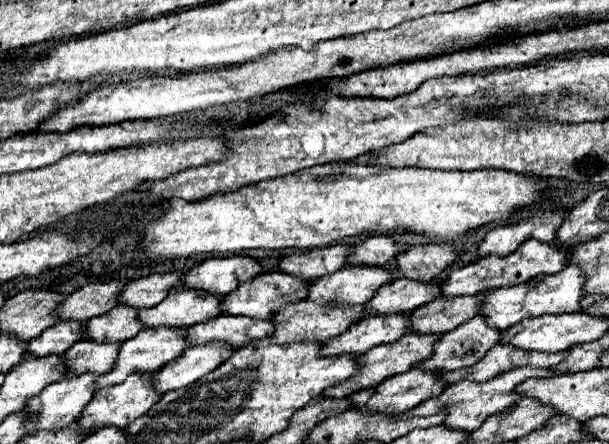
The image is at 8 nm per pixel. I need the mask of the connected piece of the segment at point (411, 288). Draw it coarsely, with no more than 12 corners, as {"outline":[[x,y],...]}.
{"outline":[[406,277],[382,285],[362,317],[410,313],[440,295],[440,283]]}

